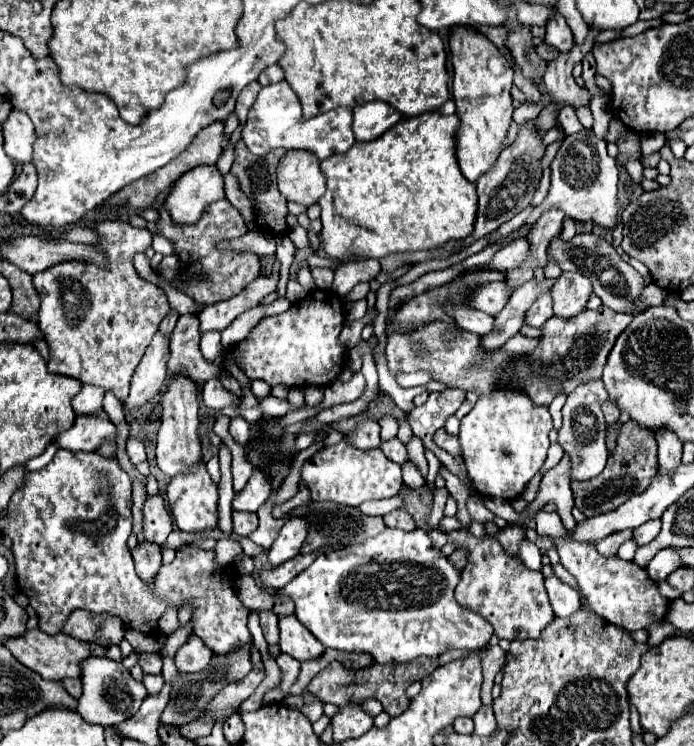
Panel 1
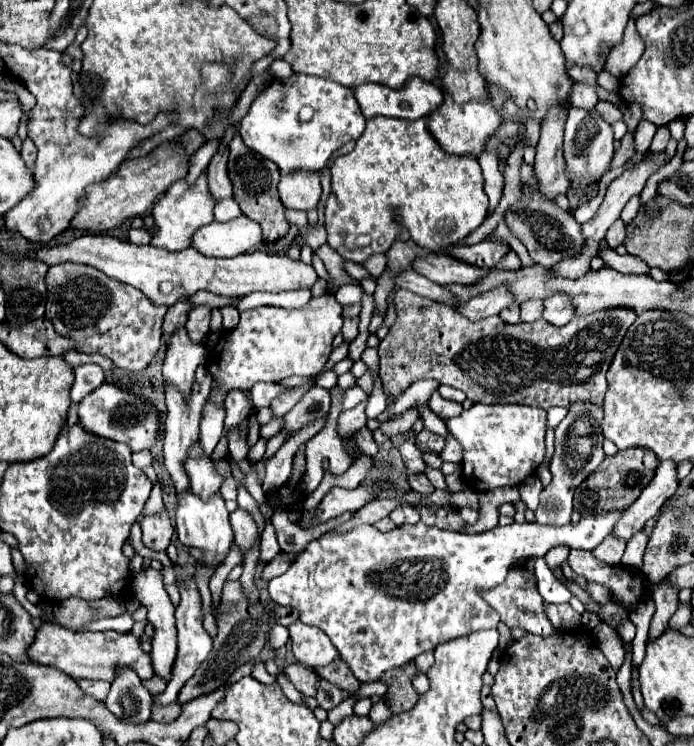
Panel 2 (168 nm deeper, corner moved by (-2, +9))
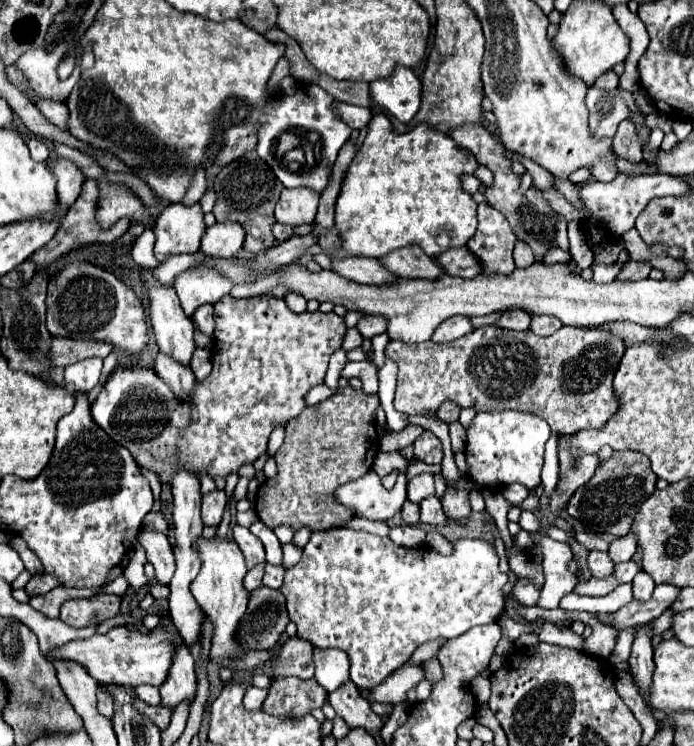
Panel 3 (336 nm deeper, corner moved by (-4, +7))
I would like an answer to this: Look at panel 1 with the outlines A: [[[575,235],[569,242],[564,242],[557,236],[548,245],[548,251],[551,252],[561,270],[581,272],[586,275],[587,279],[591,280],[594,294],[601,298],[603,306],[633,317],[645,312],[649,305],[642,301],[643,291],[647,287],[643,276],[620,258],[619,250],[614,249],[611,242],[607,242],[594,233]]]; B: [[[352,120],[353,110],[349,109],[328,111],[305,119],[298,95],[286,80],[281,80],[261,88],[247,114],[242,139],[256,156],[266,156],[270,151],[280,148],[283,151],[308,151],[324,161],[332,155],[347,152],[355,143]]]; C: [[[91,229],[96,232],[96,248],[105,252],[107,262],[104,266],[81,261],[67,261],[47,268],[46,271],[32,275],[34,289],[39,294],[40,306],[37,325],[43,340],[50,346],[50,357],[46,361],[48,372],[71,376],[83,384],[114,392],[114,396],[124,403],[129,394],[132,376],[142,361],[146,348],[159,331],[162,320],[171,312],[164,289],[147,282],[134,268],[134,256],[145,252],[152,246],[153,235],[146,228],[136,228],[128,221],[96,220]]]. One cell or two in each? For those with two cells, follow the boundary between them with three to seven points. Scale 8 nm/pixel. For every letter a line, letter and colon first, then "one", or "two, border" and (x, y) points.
A: one
B: one
C: one

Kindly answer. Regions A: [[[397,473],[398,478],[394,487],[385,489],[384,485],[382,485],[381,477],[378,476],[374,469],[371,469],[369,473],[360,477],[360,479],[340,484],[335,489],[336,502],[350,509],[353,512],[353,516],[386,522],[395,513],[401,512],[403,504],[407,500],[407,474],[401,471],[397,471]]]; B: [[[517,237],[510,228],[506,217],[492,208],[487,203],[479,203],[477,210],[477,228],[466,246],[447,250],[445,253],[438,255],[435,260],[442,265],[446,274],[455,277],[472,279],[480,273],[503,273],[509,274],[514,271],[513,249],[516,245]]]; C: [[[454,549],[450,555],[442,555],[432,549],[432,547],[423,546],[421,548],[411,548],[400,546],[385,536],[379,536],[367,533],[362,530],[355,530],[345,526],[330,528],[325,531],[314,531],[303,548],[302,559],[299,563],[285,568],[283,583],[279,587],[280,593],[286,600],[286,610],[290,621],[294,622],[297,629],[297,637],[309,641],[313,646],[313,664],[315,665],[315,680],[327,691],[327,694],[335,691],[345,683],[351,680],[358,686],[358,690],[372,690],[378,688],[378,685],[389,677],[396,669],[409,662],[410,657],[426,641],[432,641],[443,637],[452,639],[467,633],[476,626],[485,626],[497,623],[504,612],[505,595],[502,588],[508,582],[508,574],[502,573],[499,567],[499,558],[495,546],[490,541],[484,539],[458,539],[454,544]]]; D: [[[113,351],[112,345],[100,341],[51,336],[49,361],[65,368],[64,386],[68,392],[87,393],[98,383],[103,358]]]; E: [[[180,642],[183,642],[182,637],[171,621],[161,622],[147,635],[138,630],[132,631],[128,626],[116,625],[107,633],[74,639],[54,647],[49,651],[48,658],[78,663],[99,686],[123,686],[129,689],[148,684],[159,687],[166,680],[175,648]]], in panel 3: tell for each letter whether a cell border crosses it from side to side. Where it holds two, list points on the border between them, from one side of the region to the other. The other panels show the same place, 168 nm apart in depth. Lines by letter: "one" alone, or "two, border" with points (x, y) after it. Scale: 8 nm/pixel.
A: one
B: two, border (464, 246), (467, 246), (475, 254), (481, 262), (483, 271)
C: two, border (313, 646), (337, 647), (343, 651), (348, 658), (348, 675), (350, 679)
D: two, border (102, 358), (99, 356), (88, 357), (64, 367)
E: one

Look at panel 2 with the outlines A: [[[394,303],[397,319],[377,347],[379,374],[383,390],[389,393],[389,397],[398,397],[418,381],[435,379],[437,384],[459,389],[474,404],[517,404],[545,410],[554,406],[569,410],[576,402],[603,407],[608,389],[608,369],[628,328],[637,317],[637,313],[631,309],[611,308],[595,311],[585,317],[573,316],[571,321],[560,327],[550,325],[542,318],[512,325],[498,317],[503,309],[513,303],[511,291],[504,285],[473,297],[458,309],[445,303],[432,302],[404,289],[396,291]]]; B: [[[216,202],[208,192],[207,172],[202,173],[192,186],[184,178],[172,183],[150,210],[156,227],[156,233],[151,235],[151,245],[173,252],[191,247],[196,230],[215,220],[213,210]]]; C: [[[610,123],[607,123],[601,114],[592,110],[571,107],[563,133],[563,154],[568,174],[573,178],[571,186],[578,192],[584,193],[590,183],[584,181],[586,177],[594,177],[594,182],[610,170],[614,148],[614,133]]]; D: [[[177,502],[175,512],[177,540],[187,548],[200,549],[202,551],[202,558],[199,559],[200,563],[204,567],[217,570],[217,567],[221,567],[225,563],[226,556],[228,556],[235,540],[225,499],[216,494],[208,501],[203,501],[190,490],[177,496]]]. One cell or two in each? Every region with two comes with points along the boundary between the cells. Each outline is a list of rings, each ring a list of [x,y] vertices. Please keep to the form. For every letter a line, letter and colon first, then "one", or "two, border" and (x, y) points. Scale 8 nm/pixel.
A: two, border (458, 309), (461, 314), (472, 320), (480, 320), (493, 315), (497, 316)
B: one
C: one
D: one

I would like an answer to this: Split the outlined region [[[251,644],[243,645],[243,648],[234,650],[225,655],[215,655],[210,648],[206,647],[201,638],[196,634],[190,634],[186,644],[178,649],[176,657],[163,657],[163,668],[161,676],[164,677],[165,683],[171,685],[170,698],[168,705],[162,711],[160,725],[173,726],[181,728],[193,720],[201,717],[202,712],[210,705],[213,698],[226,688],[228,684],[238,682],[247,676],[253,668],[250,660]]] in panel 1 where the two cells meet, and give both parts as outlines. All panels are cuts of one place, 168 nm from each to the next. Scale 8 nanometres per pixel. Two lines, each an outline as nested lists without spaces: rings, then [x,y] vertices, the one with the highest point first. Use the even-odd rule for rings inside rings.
[[[192,633],[187,643],[178,649],[173,662],[182,673],[201,672],[211,664],[214,656],[215,653],[204,645],[201,638]]]
[[[251,644],[243,645],[243,648],[234,650],[234,652],[215,655],[211,664],[201,672],[182,673],[178,671],[178,667],[172,658],[163,657],[164,665],[161,670],[161,676],[164,677],[165,683],[171,685],[171,692],[168,705],[162,711],[160,725],[165,724],[166,726],[180,729],[181,726],[185,726],[201,717],[202,712],[206,711],[210,702],[223,688],[226,688],[228,684],[242,680],[253,668],[250,660],[250,646]]]

